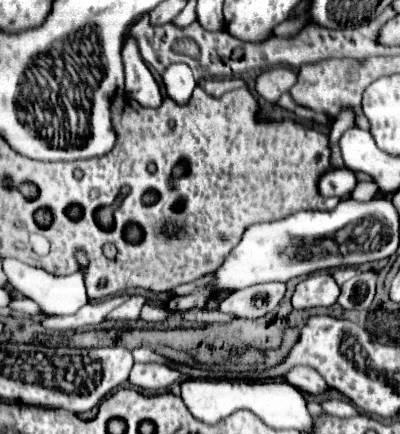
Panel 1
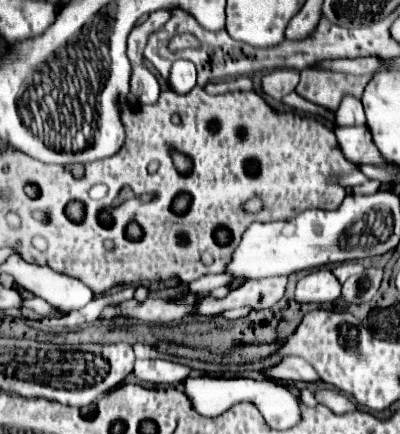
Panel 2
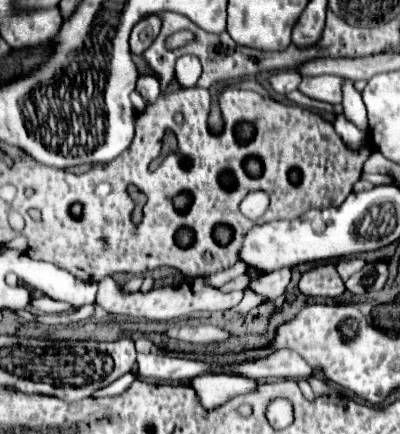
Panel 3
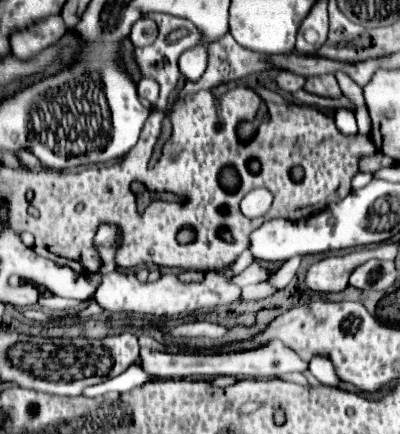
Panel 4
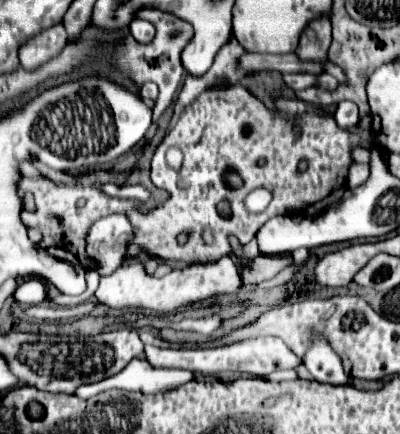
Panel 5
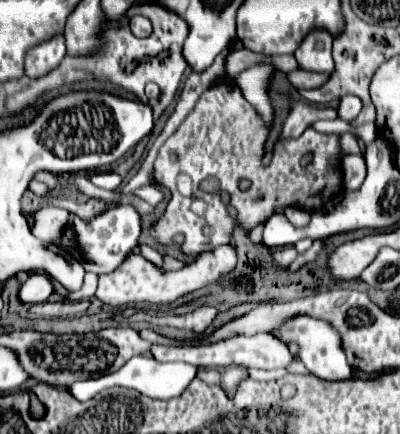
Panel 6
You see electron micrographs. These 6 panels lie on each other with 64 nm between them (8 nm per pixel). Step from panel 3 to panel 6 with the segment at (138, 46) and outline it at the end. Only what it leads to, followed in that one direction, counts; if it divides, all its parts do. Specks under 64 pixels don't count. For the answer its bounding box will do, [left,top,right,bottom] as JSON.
[130,16,152,38]

